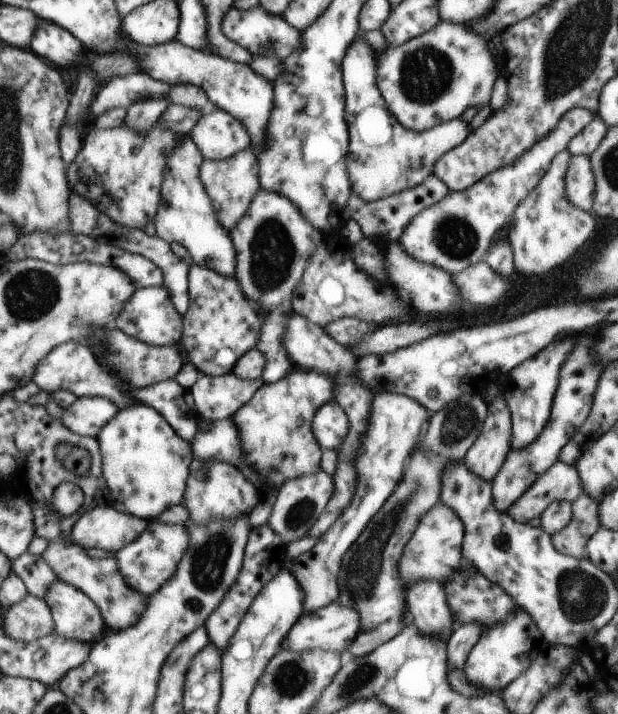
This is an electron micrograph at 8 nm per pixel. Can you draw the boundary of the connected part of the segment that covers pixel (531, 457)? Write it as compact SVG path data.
M582 338L576 342L574 352L568 356L570 360L566 362L566 366L562 366L562 380L558 384L558 392L556 392L556 398L552 404L550 424L546 424L546 428L542 430L540 440L534 440L526 450L510 452L508 464L504 464L502 470L498 472L498 476L494 478L492 500L494 500L494 508L498 508L500 512L506 512L542 473L559 460L559 454L564 448L564 444L578 432L578 428L588 418L596 382L602 374L602 366L598 362L594 362L594 358L590 356L590 348L592 348L592 338Z

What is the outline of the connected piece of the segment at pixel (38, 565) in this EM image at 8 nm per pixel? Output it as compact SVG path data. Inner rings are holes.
M26 553L12 561L12 572L23 582L25 594L44 599L47 588L57 578L45 557Z

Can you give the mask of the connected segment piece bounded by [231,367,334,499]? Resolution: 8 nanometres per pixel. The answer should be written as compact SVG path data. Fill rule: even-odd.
M295 368L282 380L265 383L257 388L254 396L243 404L232 416L238 429L241 451L246 462L261 476L262 490L269 491L272 498L276 498L281 486L287 481L304 475L317 473L321 470L321 454L318 441L314 438L312 422L316 411L328 401L334 400L334 382L324 373L304 371Z

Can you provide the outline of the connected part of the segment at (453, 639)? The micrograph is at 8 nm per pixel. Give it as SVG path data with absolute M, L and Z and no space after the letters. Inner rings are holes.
M476 624L458 626L447 642L447 668L463 670L470 651L478 640L480 628Z

